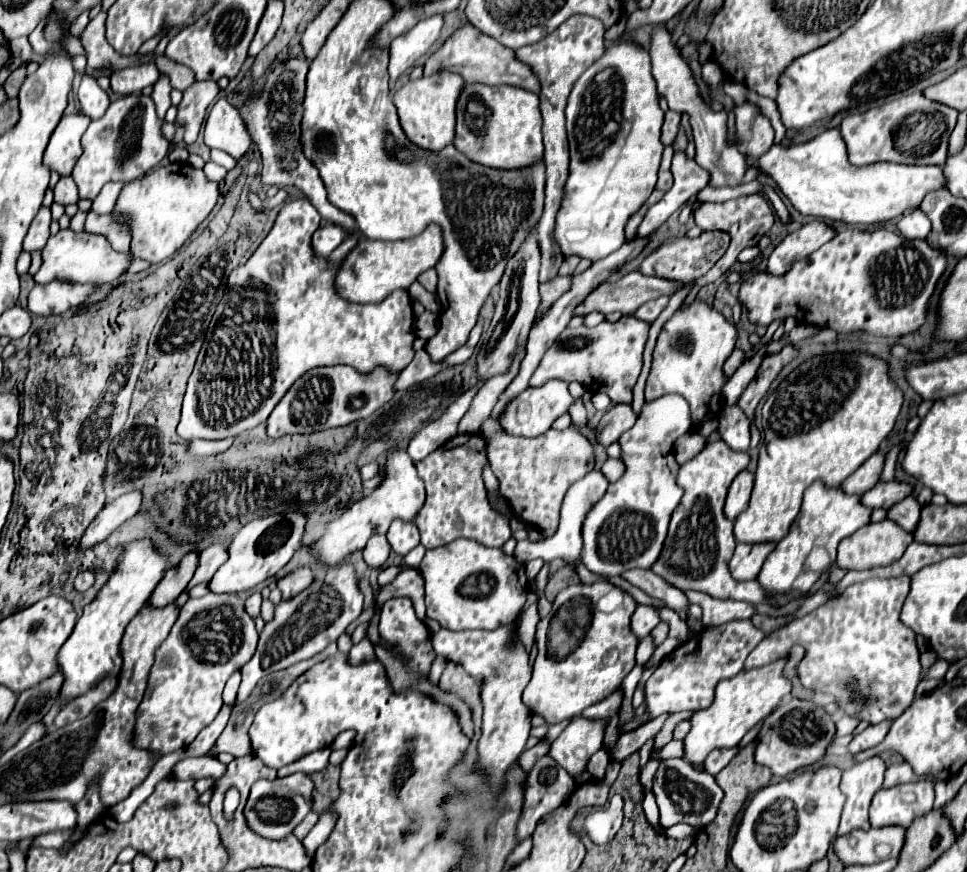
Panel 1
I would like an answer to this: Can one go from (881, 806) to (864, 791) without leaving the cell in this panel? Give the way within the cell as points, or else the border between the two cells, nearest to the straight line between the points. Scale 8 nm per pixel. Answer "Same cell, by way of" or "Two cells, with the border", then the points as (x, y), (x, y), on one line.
Two cells, with the border (870, 827), (870, 820), (868, 815), (869, 808), (873, 796), (875, 796), (875, 794), (882, 787)

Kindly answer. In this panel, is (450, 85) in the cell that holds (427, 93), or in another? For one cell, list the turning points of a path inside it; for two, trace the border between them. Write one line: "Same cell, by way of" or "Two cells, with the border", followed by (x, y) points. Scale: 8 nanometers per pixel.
Same cell, by way of (439, 92)

